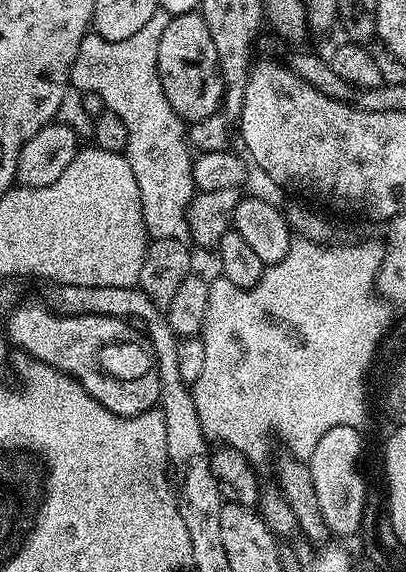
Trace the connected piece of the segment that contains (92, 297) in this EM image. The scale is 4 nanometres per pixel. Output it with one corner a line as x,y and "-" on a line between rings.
63,283
51,286
50,299
48,303
59,315
108,315
111,319
119,321
132,321
139,319
146,326
144,330
145,338
152,348
155,356
159,360
175,358
180,342
179,336
174,334
169,322
166,319
166,312
161,307
157,307
144,293
141,287
117,287
115,283
100,283
91,285
89,283

